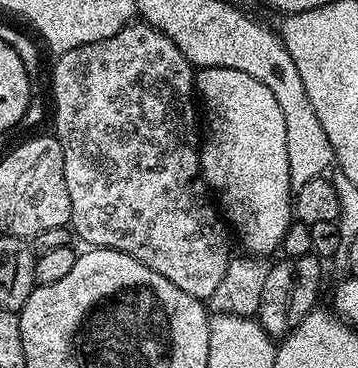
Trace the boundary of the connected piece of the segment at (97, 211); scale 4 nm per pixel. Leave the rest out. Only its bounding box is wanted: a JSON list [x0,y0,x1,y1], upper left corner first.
[51,21,231,301]

